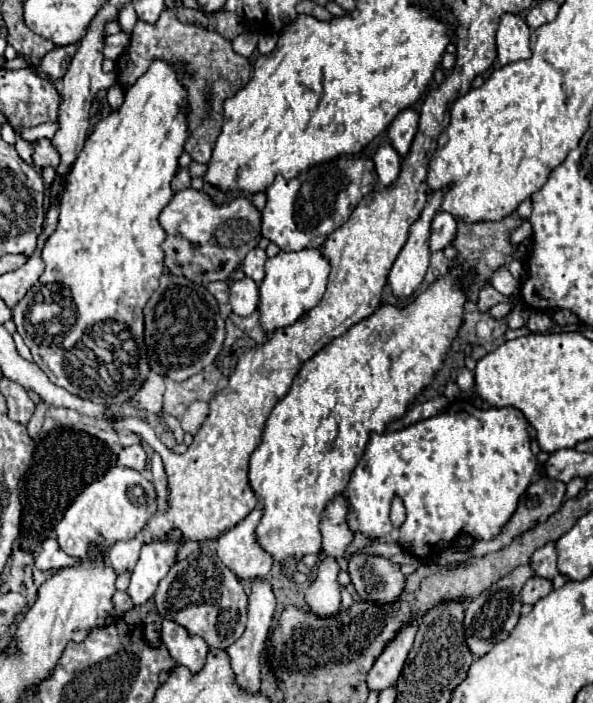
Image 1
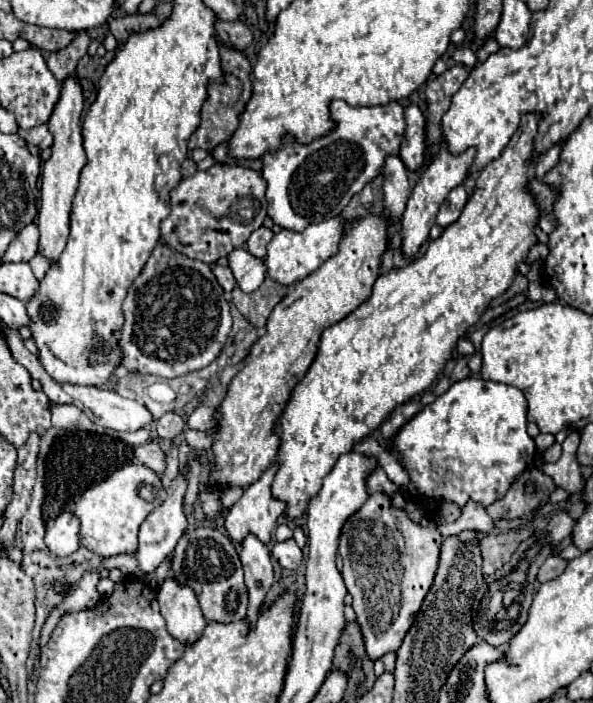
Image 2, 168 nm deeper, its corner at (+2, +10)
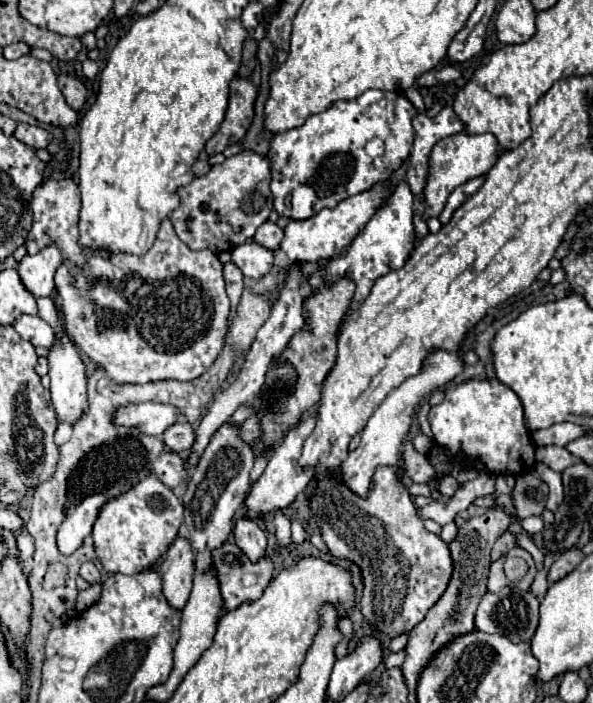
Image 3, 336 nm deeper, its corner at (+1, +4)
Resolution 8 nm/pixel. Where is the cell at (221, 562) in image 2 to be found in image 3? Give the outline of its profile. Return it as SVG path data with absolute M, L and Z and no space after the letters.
M228 541L222 547L212 551L212 569L220 585L224 611L236 611L242 603L254 603L256 599L262 597L264 589L272 579L272 563L268 557L260 563L250 563L250 559L234 543L228 543Z

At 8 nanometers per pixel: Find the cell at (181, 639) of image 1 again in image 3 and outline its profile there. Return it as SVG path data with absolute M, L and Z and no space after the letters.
M178 535L176 541L168 547L164 561L160 565L162 589L166 601L172 609L182 611L192 593L194 581L194 551L184 535Z

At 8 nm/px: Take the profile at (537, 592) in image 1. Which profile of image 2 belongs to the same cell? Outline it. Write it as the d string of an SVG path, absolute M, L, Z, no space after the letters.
M551 555L551 557L541 565L537 579L539 579L541 583L551 581L551 579L559 577L559 575L565 571L565 567L567 567L567 561L565 561L565 559L561 559L561 557L557 557L557 555Z

